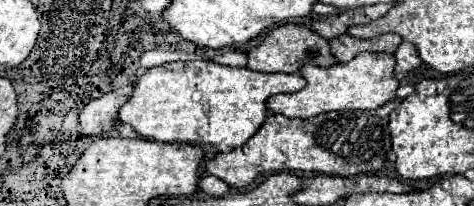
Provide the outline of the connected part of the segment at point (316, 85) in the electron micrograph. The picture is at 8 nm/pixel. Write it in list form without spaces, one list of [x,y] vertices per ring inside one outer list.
[[[359,54],[345,64],[335,64],[329,68],[307,66],[301,68],[301,74],[307,80],[307,86],[295,94],[279,94],[269,100],[269,112],[283,114],[287,118],[313,118],[319,114],[335,112],[335,110],[375,110],[391,100],[395,100],[395,92],[399,88],[399,80],[395,76],[395,56],[393,54]]]

